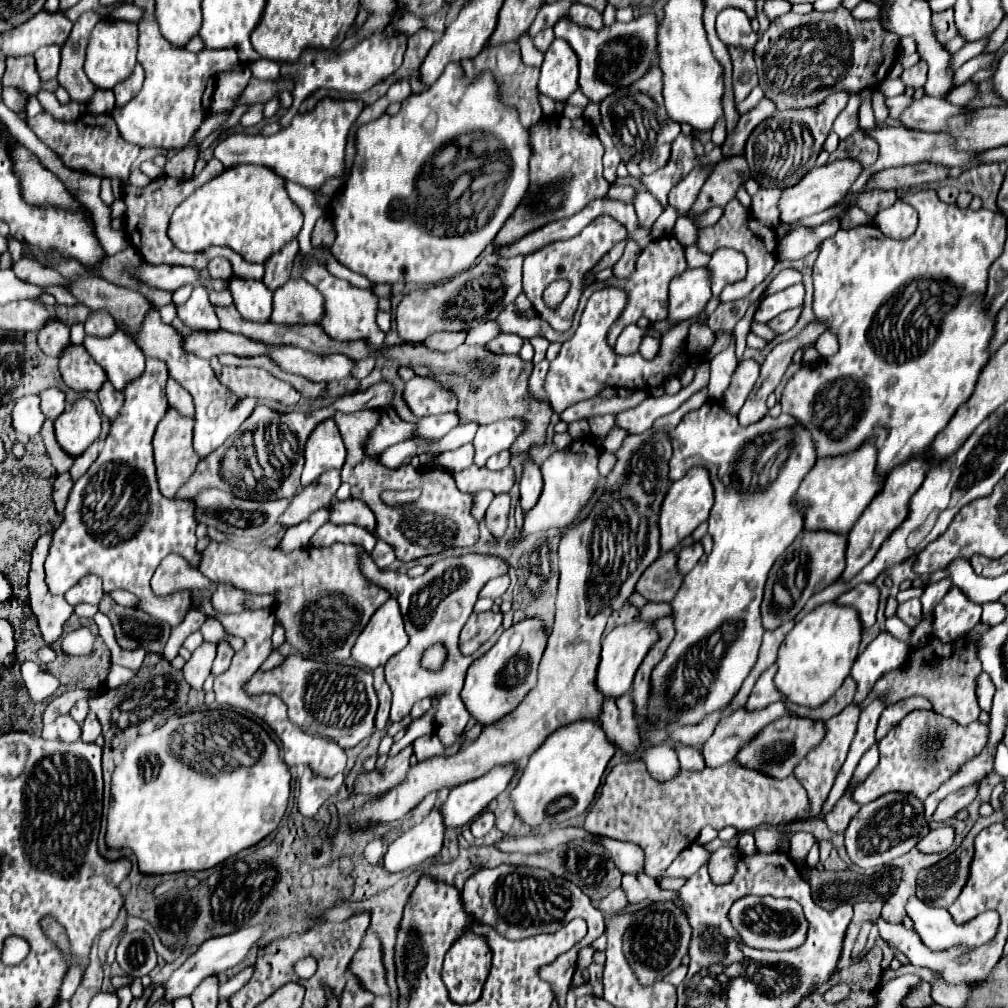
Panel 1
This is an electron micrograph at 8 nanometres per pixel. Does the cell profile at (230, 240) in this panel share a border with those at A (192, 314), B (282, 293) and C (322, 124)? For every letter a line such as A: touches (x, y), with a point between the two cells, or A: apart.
A: apart
B: apart
C: touches (259, 165)

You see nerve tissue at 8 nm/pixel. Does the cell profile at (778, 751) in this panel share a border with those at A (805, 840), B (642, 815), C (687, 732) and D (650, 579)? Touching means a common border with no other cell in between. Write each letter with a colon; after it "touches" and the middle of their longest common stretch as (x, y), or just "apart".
A: apart
B: touches (760, 771)
C: apart
D: apart

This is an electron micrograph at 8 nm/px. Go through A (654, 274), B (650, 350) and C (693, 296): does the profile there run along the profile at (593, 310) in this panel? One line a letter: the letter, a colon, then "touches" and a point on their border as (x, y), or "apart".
A: touches (620, 314)
B: touches (653, 356)
C: touches (685, 320)

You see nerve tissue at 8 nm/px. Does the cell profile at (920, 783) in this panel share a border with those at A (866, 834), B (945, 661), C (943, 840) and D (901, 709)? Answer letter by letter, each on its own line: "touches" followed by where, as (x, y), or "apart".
A: touches (894, 791)
B: touches (953, 719)
C: apart
D: touches (902, 719)

